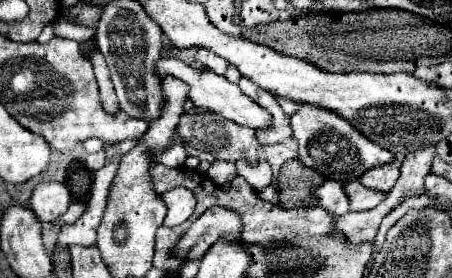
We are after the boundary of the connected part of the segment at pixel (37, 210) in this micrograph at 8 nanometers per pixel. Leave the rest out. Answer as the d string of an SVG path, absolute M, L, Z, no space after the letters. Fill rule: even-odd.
M42 182L34 188L30 208L42 222L54 222L70 206L70 190L62 182Z

